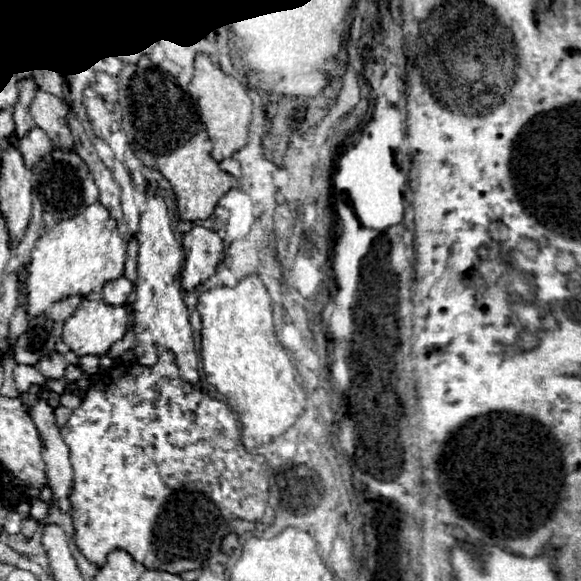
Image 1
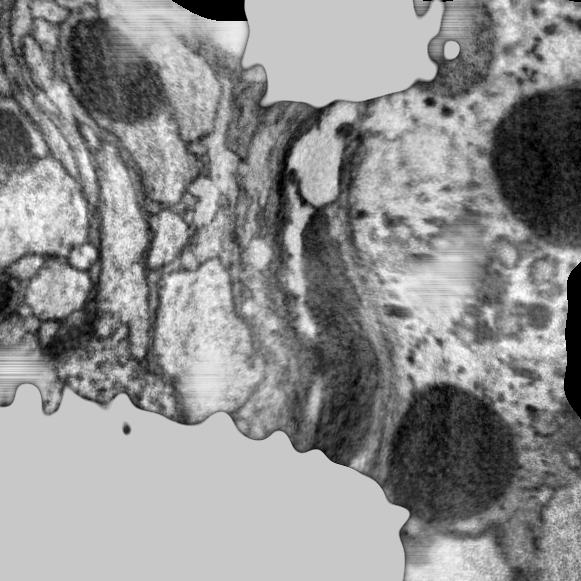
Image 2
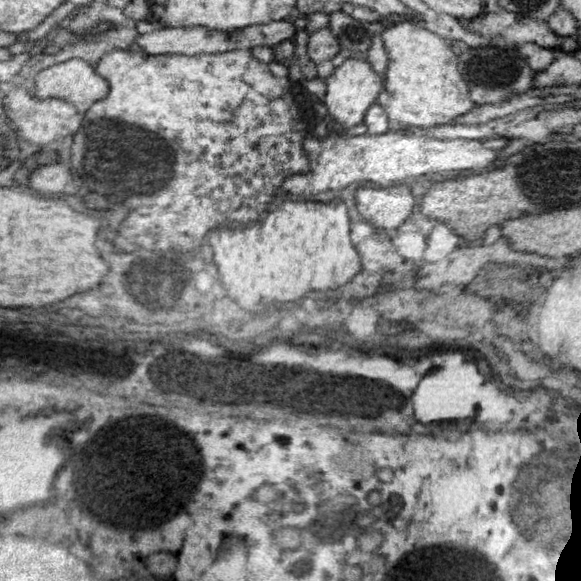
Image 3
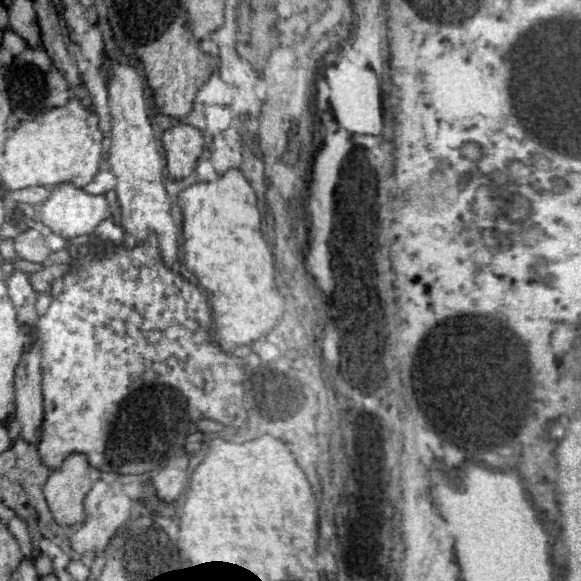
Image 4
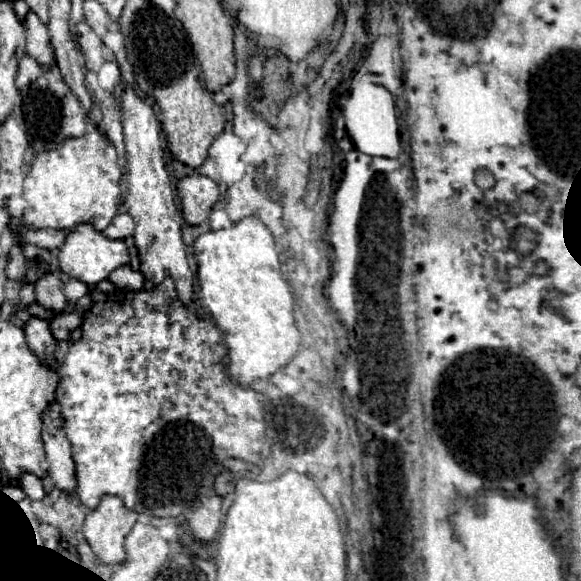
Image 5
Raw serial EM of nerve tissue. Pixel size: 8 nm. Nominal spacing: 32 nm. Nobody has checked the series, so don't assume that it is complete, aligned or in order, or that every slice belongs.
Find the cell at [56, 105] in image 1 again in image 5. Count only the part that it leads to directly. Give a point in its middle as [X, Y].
[38, 45]

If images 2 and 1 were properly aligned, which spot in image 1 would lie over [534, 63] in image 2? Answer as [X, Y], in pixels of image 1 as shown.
[555, 83]

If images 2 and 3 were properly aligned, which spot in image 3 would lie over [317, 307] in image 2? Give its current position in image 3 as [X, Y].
[295, 373]

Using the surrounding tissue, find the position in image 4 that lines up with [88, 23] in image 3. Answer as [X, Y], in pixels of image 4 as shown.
[9, 482]

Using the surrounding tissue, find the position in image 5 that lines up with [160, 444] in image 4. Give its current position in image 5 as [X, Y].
[190, 486]

